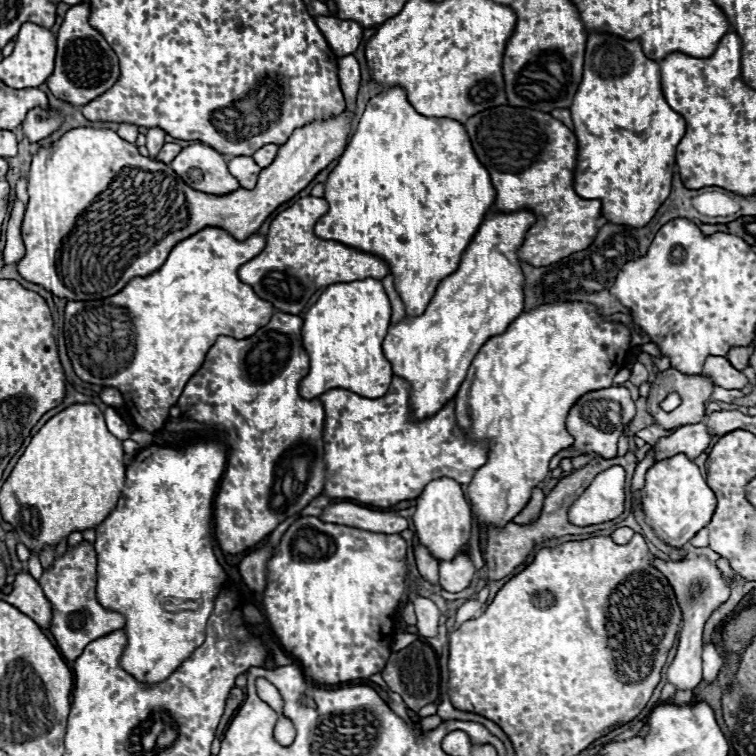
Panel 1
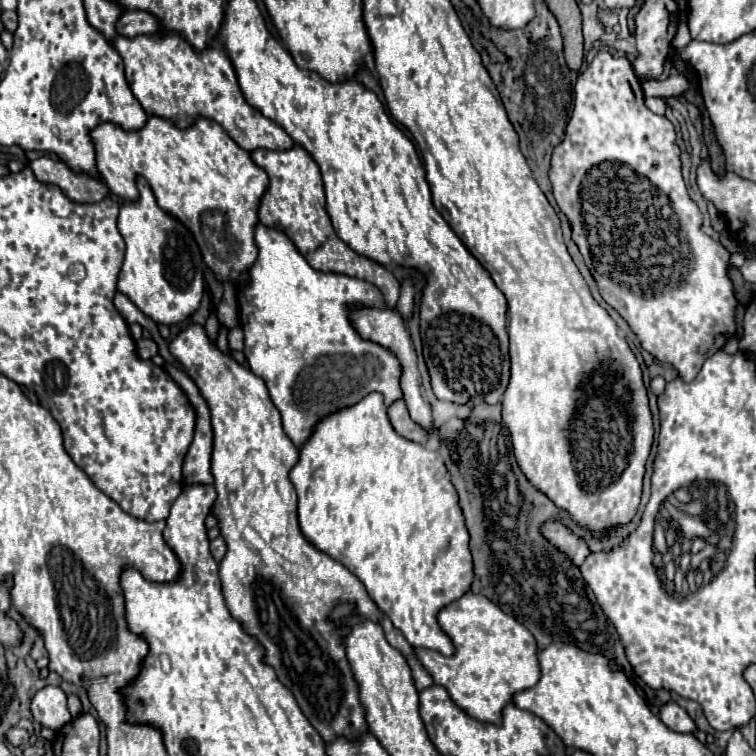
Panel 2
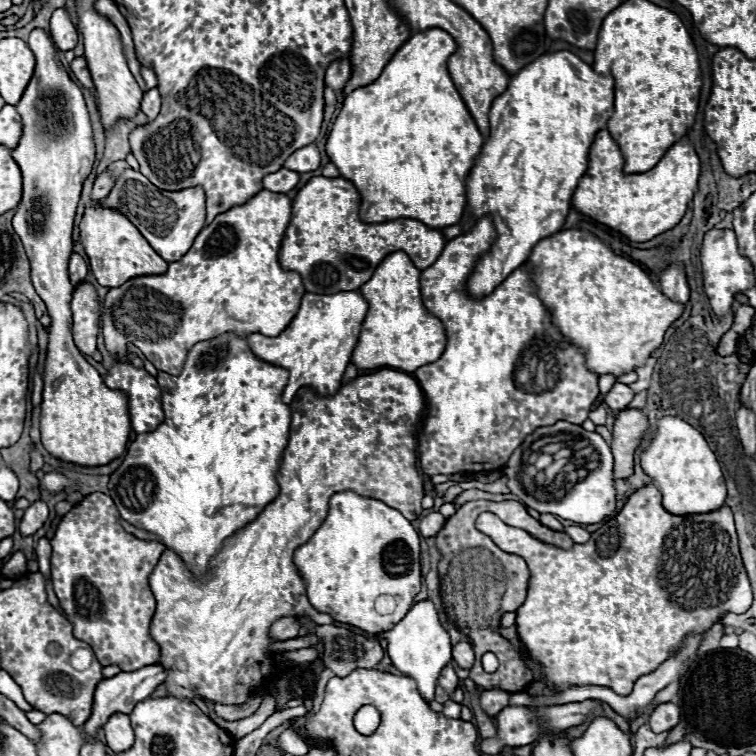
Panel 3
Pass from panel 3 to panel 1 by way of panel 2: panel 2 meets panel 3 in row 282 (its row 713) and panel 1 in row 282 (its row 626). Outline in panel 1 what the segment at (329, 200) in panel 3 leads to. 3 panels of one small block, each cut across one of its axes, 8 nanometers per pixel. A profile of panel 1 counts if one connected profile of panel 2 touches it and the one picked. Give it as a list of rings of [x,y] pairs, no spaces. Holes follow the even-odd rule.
[[[316,196],[300,198],[296,204],[280,212],[270,224],[266,236],[266,248],[256,258],[240,266],[238,270],[240,280],[244,284],[250,284],[262,300],[272,302],[278,310],[288,314],[298,314],[304,308],[304,300],[308,300],[320,288],[364,278],[382,280],[386,274],[390,274],[390,266],[382,258],[350,248],[340,242],[318,238],[314,234],[314,224],[326,212],[328,212],[328,202]]]

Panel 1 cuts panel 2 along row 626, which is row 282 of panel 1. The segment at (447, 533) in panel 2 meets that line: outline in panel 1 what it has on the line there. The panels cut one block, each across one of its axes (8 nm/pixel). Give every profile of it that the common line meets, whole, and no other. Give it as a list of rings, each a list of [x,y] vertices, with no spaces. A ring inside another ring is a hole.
[[[400,86],[376,94],[358,122],[344,154],[326,180],[324,198],[330,210],[316,222],[316,236],[336,240],[346,246],[370,252],[388,262],[396,278],[396,290],[404,300],[406,314],[418,316],[434,296],[438,280],[458,268],[462,252],[468,248],[478,226],[494,204],[494,188],[482,162],[474,156],[468,132],[452,118],[426,118],[406,100]]]

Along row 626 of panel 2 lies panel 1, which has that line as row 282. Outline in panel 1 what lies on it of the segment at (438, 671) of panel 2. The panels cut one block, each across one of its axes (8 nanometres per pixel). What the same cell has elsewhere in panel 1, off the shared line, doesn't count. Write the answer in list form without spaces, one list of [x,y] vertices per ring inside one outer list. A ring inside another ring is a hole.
[[[514,210],[510,214],[500,214],[500,212],[488,214],[482,226],[478,228],[474,240],[466,248],[458,270],[440,282],[428,308],[420,316],[404,316],[400,322],[388,328],[388,334],[382,346],[384,356],[392,364],[394,374],[402,376],[412,386],[410,406],[412,406],[414,418],[420,420],[420,418],[432,416],[448,400],[452,400],[460,384],[464,382],[466,372],[470,368],[470,360],[474,360],[474,356],[478,354],[478,348],[482,348],[482,344],[486,344],[490,336],[504,332],[510,326],[510,320],[514,320],[514,316],[520,316],[524,312],[522,266],[518,258],[518,248],[522,246],[522,240],[534,222],[536,222],[536,216],[530,210]]]

